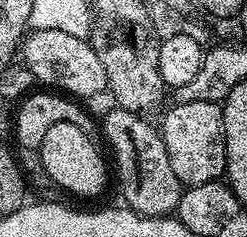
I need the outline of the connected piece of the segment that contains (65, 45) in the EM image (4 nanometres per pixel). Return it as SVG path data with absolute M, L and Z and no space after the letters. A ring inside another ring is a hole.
M56 28L30 30L22 39L20 58L31 70L35 83L43 82L46 85L43 87L53 88L63 95L83 100L107 89L106 73L104 64L100 64L100 56L96 56L94 47L87 39L72 36L69 32L60 32Z

